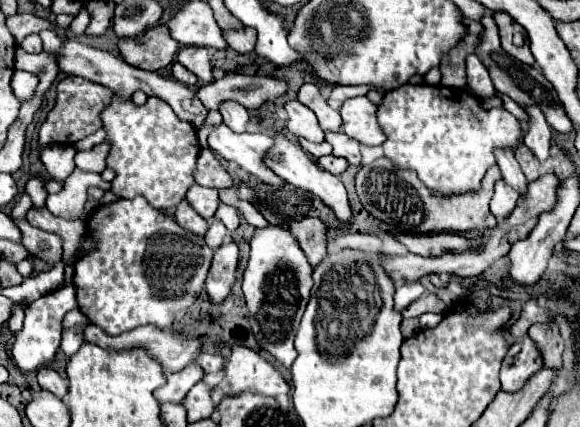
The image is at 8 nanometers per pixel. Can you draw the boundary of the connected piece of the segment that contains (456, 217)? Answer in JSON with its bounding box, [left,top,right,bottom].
[356,157,502,235]

